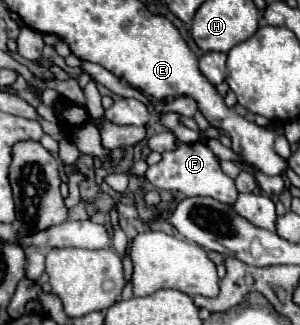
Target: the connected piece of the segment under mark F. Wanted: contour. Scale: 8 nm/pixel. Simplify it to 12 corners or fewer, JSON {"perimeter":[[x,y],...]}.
{"perimeter":[[204,142],[164,152],[144,178],[158,190],[234,204],[234,180]]}

